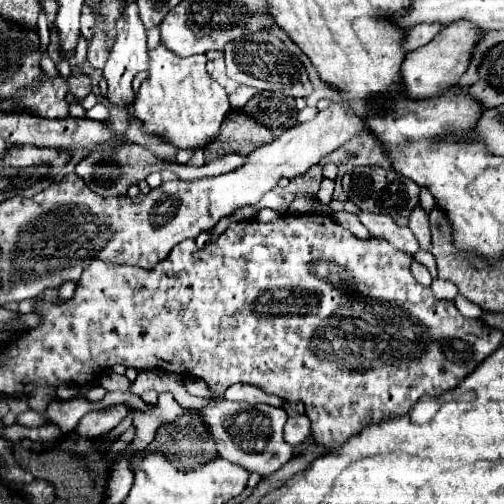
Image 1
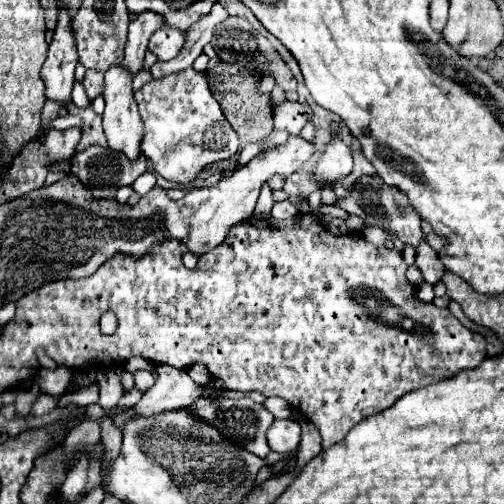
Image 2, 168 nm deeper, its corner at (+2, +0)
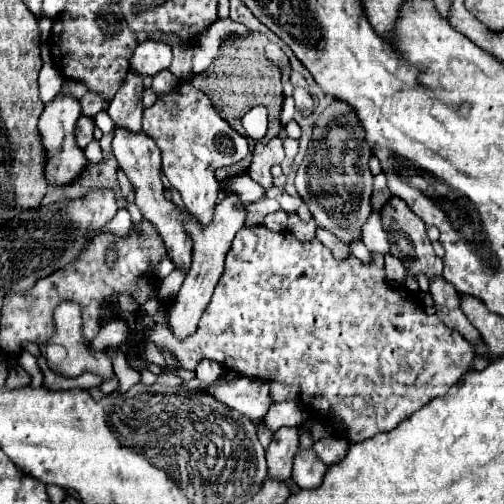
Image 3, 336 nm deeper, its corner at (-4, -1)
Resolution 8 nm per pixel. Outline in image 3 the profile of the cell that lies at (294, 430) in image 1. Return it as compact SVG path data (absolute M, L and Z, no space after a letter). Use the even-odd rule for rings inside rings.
M282 428L272 434L272 442L266 450L268 476L272 480L286 480L292 472L292 458L298 452L300 436L298 428Z

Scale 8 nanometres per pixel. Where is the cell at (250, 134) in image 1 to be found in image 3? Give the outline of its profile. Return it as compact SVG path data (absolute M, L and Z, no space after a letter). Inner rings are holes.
M252 32L248 38L236 38L236 40L226 40L224 42L224 52L220 54L220 62L216 70L206 72L206 74L196 74L192 78L194 86L204 90L218 114L228 120L232 128L240 132L240 118L254 106L264 106L268 110L268 136L274 138L280 130L280 110L284 102L282 94L282 84L280 84L280 72L270 66L270 62L264 58L264 48L268 44L268 38L260 32Z

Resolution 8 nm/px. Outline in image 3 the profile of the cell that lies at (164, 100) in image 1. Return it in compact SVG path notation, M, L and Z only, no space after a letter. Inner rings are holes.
M180 82L172 92L158 96L150 108L144 108L142 116L142 130L152 136L162 150L162 172L170 186L180 192L184 208L194 214L200 224L208 224L220 192L214 172L220 166L242 160L250 152L248 140L222 120L210 98L190 82Z

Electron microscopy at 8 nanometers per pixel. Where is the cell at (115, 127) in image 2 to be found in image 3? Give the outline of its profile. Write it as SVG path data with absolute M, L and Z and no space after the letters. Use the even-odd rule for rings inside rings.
M114 128L114 142L112 142L112 152L120 164L120 168L124 170L124 174L130 178L130 182L134 184L136 190L136 206L140 208L142 216L146 220L150 220L156 230L160 232L166 248L168 248L168 256L176 262L178 268L190 266L190 258L192 258L192 240L188 238L188 234L182 228L182 220L178 218L178 208L174 206L174 202L164 198L164 186L160 180L160 172L162 172L162 152L158 150L156 142L148 136L148 134L130 134L130 130L122 130L122 128Z

